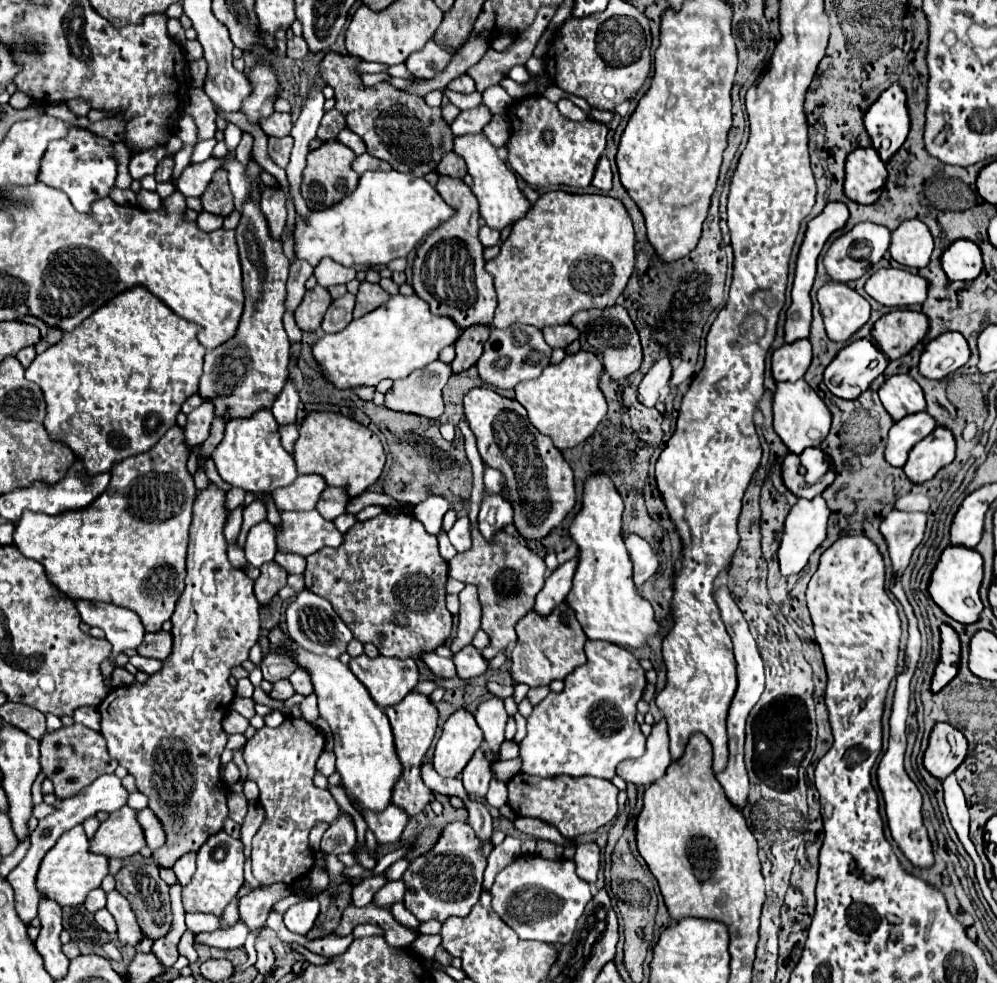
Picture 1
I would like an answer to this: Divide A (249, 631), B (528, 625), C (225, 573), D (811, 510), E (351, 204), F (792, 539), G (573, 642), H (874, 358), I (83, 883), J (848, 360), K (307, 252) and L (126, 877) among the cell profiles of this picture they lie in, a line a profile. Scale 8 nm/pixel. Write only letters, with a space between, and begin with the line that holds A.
A C
B G
D F
E K
H J
I
L

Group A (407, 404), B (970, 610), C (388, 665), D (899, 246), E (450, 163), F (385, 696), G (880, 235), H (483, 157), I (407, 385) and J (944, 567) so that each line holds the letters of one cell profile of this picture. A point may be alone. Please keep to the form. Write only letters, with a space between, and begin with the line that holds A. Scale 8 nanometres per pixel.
A I
B J
C F
D
E
G
H

